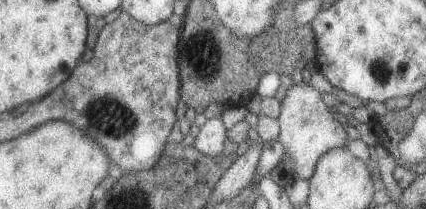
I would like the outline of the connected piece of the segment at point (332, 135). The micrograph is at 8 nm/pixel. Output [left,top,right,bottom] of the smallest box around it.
[277,83,348,179]

